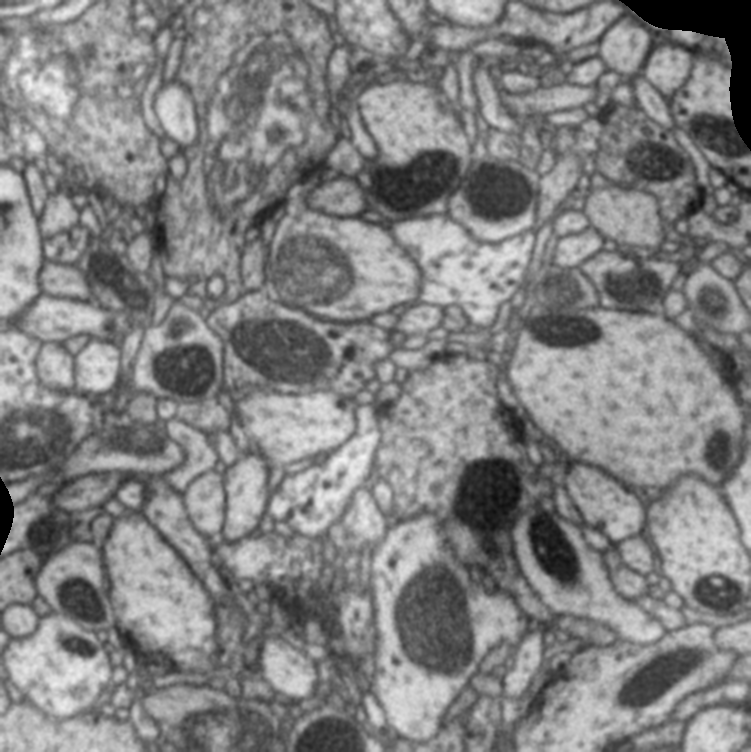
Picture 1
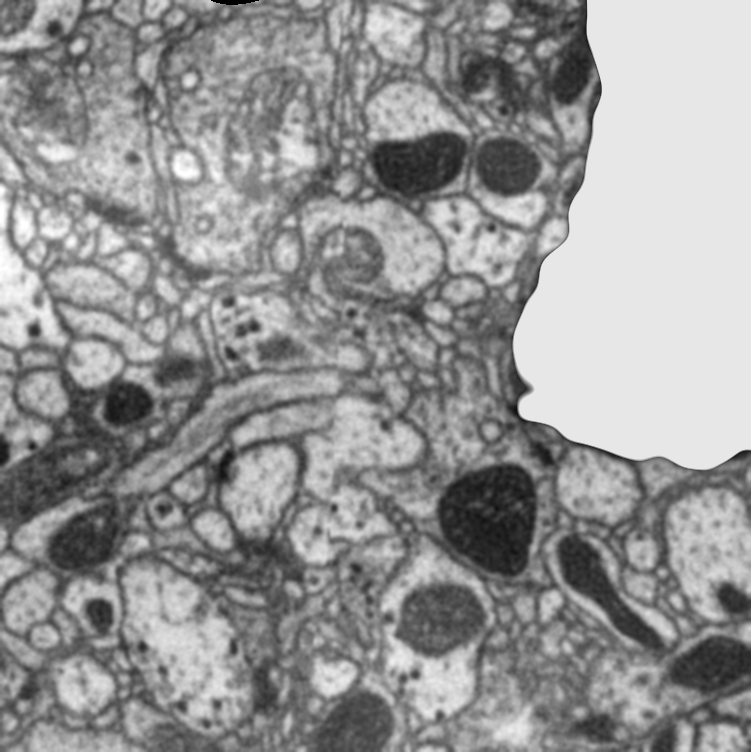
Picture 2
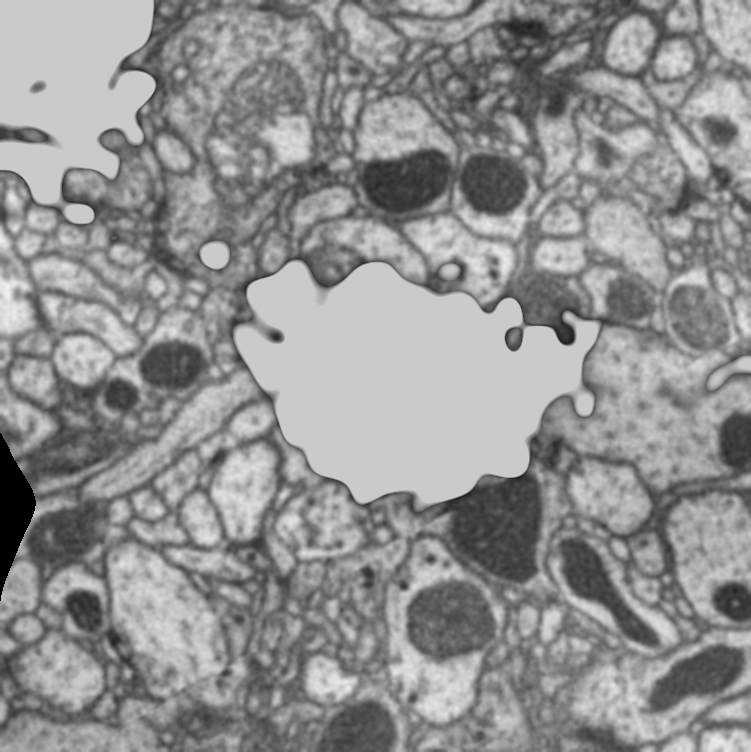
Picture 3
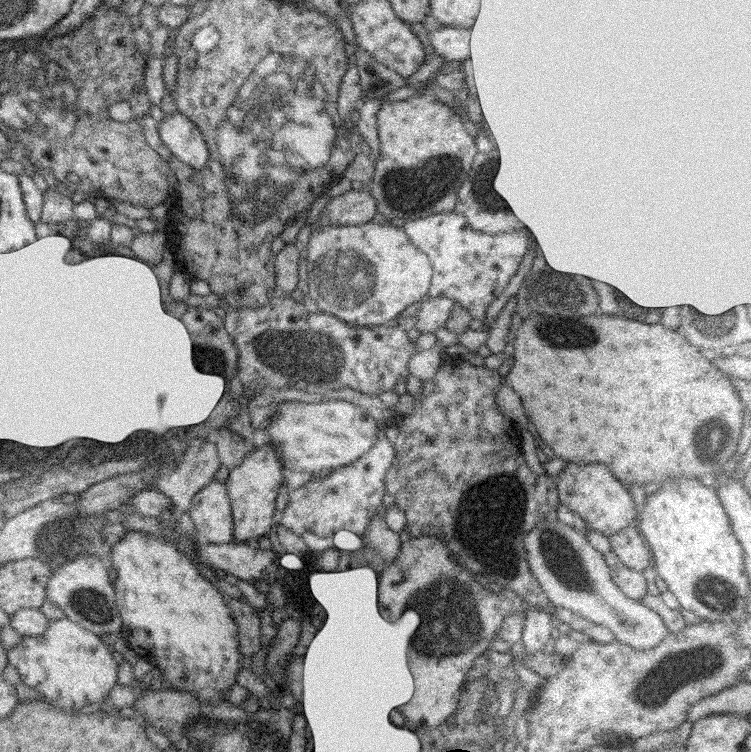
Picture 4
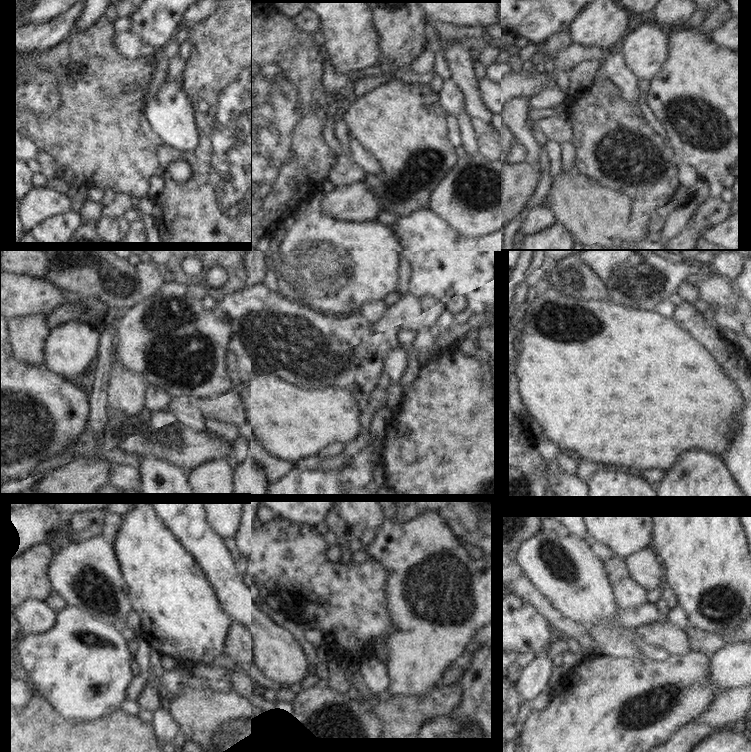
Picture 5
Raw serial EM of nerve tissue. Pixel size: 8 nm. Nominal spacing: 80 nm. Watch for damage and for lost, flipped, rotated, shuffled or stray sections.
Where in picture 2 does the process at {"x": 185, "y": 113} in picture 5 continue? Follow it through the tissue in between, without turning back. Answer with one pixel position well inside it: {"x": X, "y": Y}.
{"x": 187, "y": 167}

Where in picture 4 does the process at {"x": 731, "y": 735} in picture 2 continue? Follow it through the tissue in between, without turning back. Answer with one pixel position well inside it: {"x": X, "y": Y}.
{"x": 718, "y": 743}

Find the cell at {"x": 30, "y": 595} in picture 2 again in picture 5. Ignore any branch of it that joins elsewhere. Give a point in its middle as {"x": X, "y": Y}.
{"x": 27, "y": 577}

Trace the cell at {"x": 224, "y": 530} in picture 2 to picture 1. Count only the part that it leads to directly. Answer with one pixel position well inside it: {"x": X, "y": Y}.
{"x": 205, "y": 501}

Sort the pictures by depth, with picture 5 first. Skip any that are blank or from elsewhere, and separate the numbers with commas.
5, 1, 4, 3, 2

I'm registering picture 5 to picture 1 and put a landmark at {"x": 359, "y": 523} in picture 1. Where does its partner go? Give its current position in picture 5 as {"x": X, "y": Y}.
{"x": 362, "y": 522}

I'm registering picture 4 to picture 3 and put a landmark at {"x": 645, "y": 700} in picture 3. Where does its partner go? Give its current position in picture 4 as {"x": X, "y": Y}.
{"x": 640, "y": 694}

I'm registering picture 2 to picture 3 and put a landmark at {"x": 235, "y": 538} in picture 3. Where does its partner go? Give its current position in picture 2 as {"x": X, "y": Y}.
{"x": 244, "y": 545}

